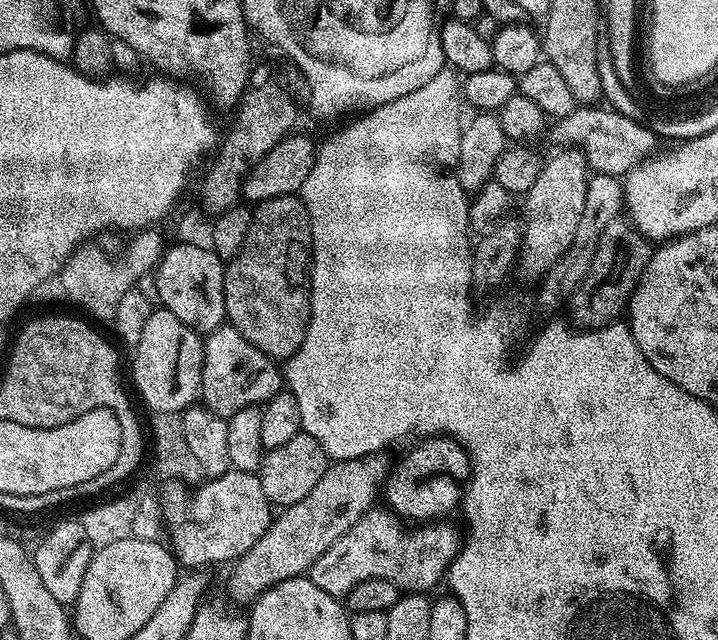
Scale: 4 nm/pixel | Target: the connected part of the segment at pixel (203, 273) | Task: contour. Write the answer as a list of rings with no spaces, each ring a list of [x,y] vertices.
[[[177,242],[169,247],[154,269],[156,276],[155,299],[174,318],[182,318],[186,326],[195,332],[207,334],[225,323],[224,315],[224,270],[225,261],[214,250],[200,245]]]

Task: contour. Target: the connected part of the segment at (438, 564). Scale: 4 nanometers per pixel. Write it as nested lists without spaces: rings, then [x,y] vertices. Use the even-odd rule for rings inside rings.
[[[373,506],[368,509],[346,534],[342,534],[312,563],[306,575],[326,594],[337,598],[346,598],[358,582],[366,578],[386,578],[412,594],[424,594],[436,583],[445,579],[448,567],[459,555],[462,538],[451,528],[448,522],[424,522],[421,528],[407,528],[405,521],[396,512],[387,507]]]

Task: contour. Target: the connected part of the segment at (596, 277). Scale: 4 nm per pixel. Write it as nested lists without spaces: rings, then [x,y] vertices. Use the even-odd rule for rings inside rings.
[[[613,218],[608,221],[598,238],[597,249],[594,250],[586,276],[567,301],[566,310],[568,306],[573,320],[571,323],[584,330],[595,330],[609,327],[613,322],[619,321],[616,319],[619,316],[621,319],[622,313],[627,309],[628,300],[633,290],[640,285],[640,279],[653,251],[653,245],[645,240],[627,219]]]

